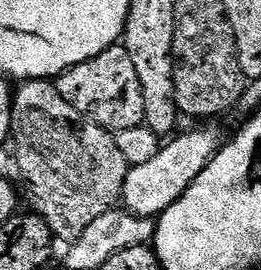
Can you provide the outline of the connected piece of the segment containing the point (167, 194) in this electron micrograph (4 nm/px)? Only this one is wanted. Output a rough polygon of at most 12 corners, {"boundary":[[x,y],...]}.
{"boundary":[[207,126],[180,131],[128,167],[122,207],[162,216],[221,147]]}

